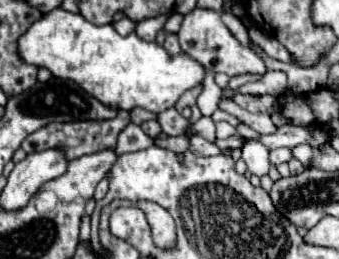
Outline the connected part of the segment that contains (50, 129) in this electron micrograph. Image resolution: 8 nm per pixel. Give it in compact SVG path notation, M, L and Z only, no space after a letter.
M119 111L117 117L109 119L109 121L73 121L73 123L49 123L45 127L41 127L39 131L31 133L25 141L23 141L23 149L25 153L35 153L35 151L45 151L45 149L61 149L65 153L65 157L69 157L69 161L81 157L81 155L91 155L97 151L105 151L105 149L113 149L117 145L117 135L131 123L129 119L129 111Z

